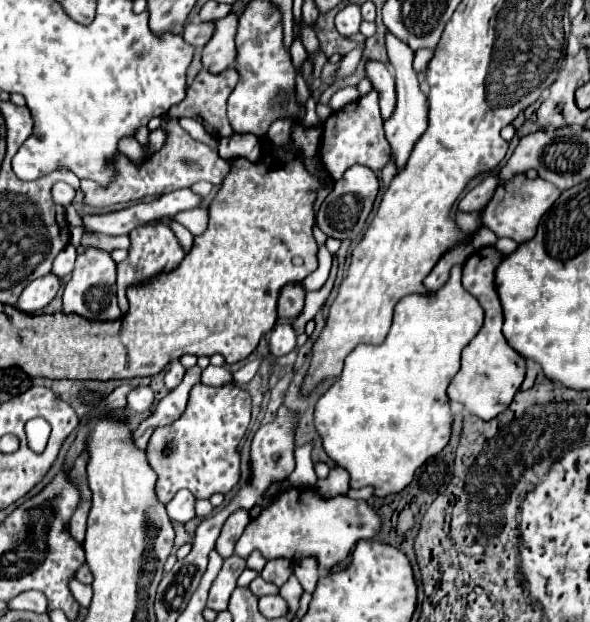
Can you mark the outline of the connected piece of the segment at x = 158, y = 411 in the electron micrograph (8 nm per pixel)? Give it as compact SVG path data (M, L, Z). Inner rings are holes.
M195 365L191 369L187 369L185 379L181 381L181 385L177 389L173 389L167 397L163 397L157 407L151 411L151 415L141 421L141 425L133 431L133 443L139 449L147 447L147 441L151 437L151 433L159 427L159 425L169 425L175 419L179 419L179 415L183 415L187 399L189 399L189 391L193 385L197 385L201 381L201 367Z

